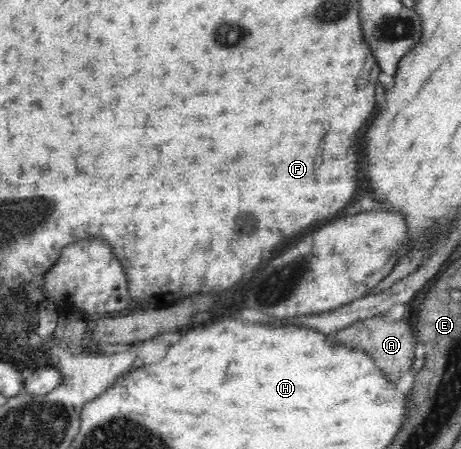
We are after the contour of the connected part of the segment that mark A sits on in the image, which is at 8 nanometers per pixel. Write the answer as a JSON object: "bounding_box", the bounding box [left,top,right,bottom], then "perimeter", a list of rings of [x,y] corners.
{"bounding_box":[332,316,416,384],"perimeter":[[[379,316],[371,317],[339,330],[332,345],[344,345],[348,349],[362,351],[362,353],[374,359],[376,367],[380,367],[382,375],[388,378],[390,383],[396,384],[411,369],[412,362],[414,362],[416,338],[414,332],[412,332],[413,326],[410,316],[394,322],[386,322]]]}

